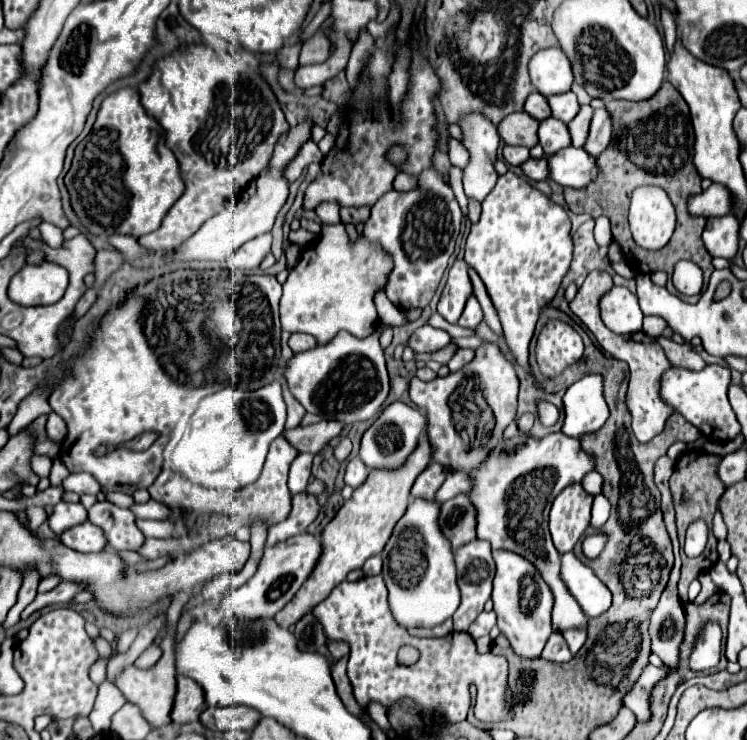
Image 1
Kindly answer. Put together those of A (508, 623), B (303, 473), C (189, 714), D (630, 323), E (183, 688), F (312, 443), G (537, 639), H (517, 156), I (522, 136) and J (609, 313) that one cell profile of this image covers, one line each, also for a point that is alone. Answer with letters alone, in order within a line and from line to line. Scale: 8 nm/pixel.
A G
B
C E
D J
F
H
I

